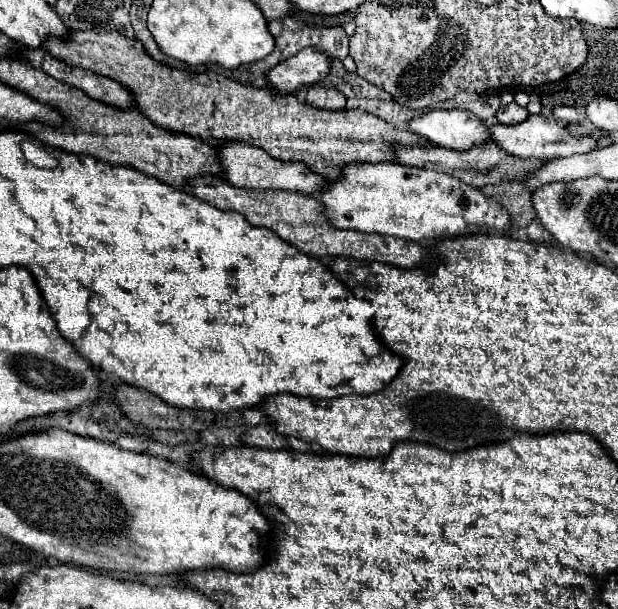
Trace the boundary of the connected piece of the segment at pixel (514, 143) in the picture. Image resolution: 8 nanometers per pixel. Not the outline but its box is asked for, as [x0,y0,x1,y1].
[489,114,595,160]

